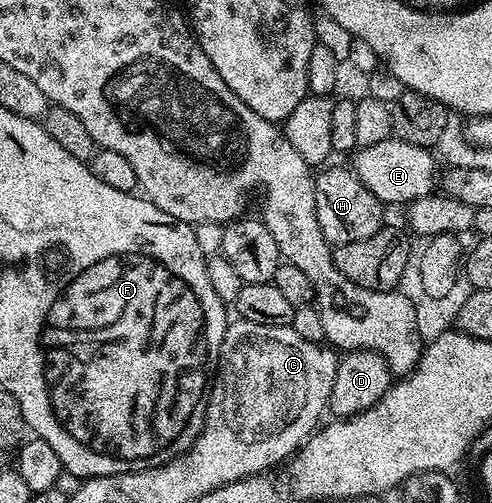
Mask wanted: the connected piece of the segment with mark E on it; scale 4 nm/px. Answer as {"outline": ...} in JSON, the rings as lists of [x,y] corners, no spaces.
{"outline":[[[397,137],[381,140],[381,144],[364,146],[354,151],[355,163],[353,169],[356,176],[377,196],[377,200],[384,204],[403,202],[410,204],[419,198],[433,193],[437,186],[437,158],[426,146],[409,144]]]}

